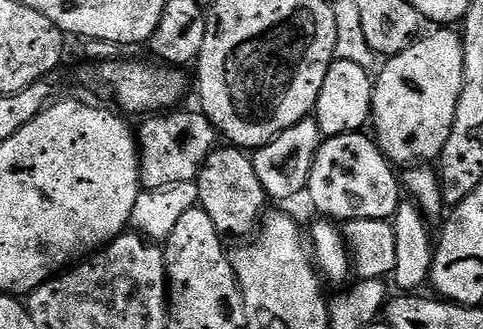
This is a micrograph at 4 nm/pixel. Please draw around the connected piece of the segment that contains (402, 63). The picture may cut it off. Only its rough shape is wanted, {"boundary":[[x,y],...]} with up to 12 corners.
{"boundary":[[455,29],[417,37],[372,87],[393,164],[439,159],[464,87]]}

